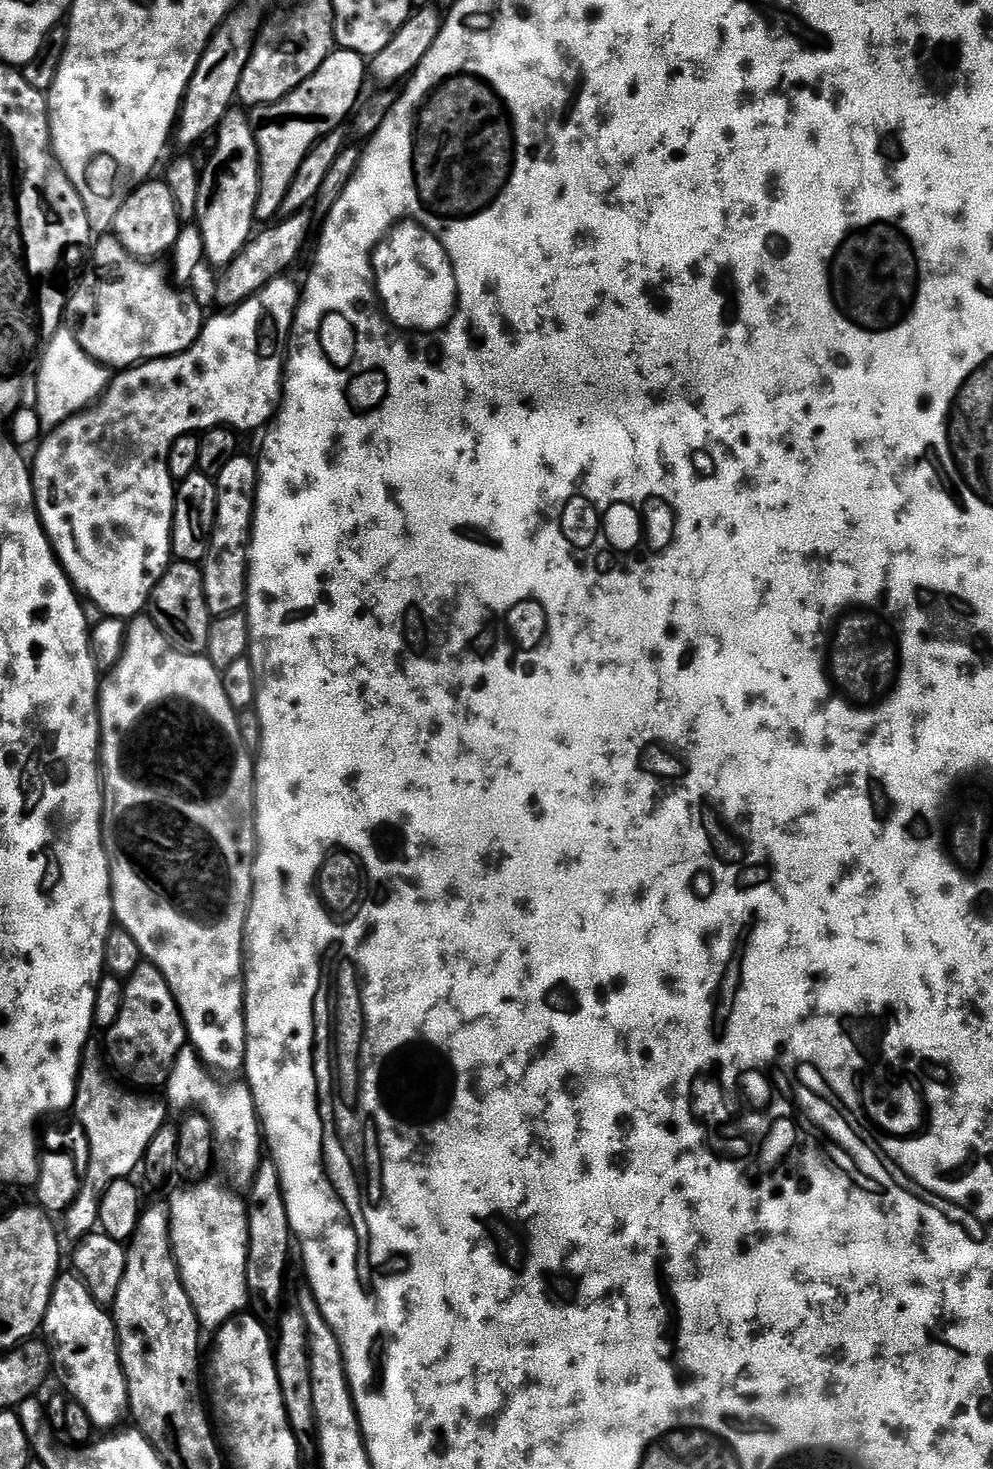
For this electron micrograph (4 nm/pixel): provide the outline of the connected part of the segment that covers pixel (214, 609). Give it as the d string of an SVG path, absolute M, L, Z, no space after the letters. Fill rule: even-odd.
M244 454L230 458L222 474L214 477L216 482L216 521L212 527L212 540L208 543L202 567L206 586L206 606L213 618L234 614L245 607L248 598L248 545L252 543L252 516L256 513L256 487L260 470L255 459Z

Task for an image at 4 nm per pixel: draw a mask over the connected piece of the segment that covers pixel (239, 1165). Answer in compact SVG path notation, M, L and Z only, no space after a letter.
M185 1046L178 1054L175 1066L166 1085L166 1100L169 1105L191 1109L195 1106L204 1113L216 1135L216 1151L219 1159L228 1163L228 1168L244 1182L251 1181L256 1167L262 1159L262 1129L260 1117L256 1114L256 1103L247 1083L228 1084L222 1088L214 1079L195 1048Z

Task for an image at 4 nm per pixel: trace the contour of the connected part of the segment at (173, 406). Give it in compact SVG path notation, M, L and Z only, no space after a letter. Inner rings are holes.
M287 275L278 276L270 281L265 288L254 293L248 300L241 302L237 308L217 311L217 316L209 315L204 321L204 328L198 334L198 338L184 352L179 352L176 356L166 356L162 360L145 360L142 364L117 371L111 377L108 387L104 389L103 396L95 404L85 408L77 416L71 416L66 422L59 424L57 428L51 429L39 441L38 447L40 446L40 449L36 452L36 461L33 459L30 467L32 485L36 495L36 509L40 515L44 532L52 543L56 557L60 559L64 573L72 581L72 587L81 597L87 598L96 607L101 608L105 617L131 618L141 615L148 607L148 600L152 597L154 586L162 578L162 574L168 569L169 564L173 563L172 519L176 505L176 484L168 469L170 446L174 446L174 442L178 442L178 438L191 436L201 430L231 428L237 433L243 434L243 432L252 432L255 428L261 427L260 429L263 429L273 419L278 397L282 392L288 337L292 335L292 320L296 317L296 306L302 295L298 284L288 279Z

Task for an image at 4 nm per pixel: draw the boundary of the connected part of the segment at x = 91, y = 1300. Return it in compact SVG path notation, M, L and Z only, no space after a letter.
M57 1276L50 1306L44 1315L42 1336L52 1353L54 1376L64 1383L63 1391L90 1414L93 1429L115 1429L115 1424L129 1411L128 1383L120 1361L116 1321L113 1313L90 1294L79 1276Z

